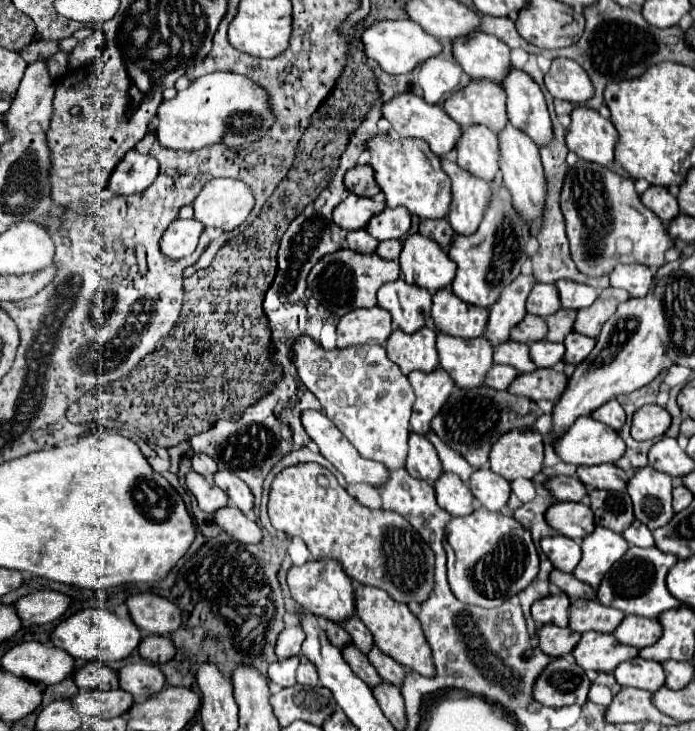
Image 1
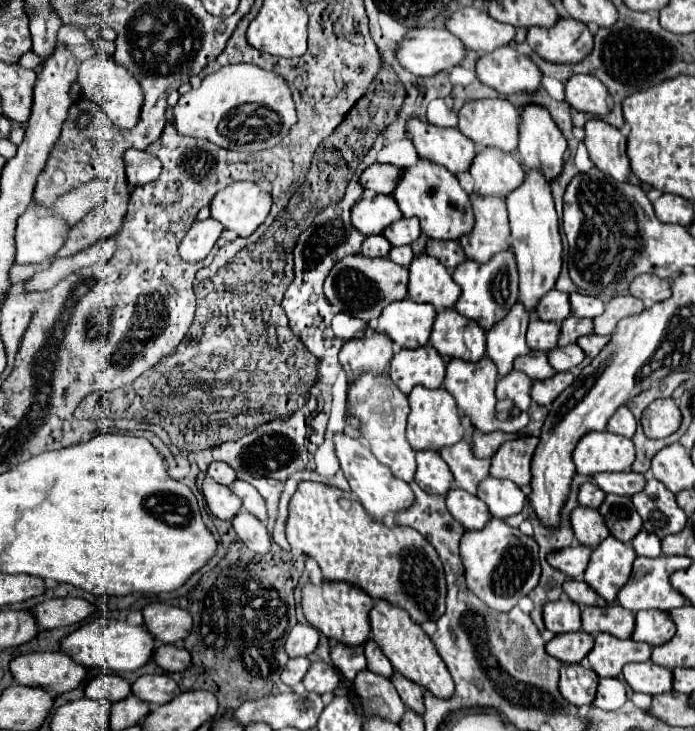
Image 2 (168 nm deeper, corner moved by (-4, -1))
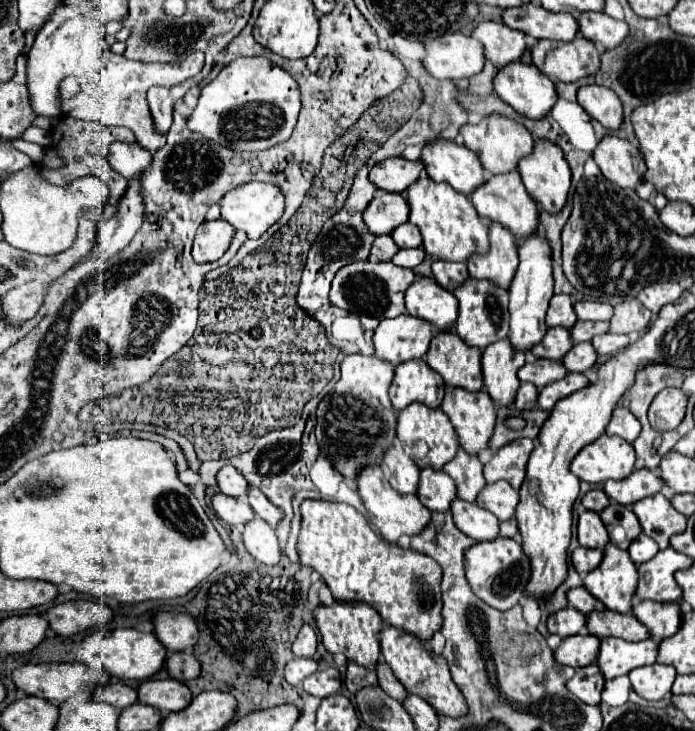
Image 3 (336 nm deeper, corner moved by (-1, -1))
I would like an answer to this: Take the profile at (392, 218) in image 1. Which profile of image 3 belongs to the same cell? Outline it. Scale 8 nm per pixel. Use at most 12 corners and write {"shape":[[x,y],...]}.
{"shape":[[403,223],[391,233],[399,249],[421,247],[419,229]]}

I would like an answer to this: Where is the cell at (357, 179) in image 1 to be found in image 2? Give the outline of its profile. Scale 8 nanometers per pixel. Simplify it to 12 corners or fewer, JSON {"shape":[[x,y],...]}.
{"shape":[[374,163],[360,185],[388,195],[396,189],[402,169]]}

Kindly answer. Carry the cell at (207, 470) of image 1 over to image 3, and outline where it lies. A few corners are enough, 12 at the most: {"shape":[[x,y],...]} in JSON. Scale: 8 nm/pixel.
{"shape":[[225,465],[217,471],[217,487],[225,495],[243,497],[247,481]]}

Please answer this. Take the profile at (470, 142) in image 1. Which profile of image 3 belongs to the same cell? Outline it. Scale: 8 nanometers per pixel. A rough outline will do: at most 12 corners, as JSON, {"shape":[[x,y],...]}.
{"shape":[[517,171],[491,175],[471,201],[513,235],[539,225]]}

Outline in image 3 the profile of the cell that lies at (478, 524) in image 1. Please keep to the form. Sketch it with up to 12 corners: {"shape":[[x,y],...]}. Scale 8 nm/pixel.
{"shape":[[515,539],[465,551],[471,591],[501,611],[519,603],[531,575]]}

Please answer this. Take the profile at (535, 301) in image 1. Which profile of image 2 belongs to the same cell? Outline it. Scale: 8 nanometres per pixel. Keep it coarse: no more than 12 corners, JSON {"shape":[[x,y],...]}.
{"shape":[[552,289],[538,307],[538,319],[562,323],[570,317],[568,295]]}

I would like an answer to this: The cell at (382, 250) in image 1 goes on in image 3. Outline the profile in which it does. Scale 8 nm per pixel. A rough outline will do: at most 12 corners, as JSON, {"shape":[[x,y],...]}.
{"shape":[[401,249],[391,261],[413,269],[425,257],[423,249]]}

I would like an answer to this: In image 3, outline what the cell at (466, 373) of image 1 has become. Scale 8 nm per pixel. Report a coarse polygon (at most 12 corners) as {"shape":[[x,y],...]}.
{"shape":[[445,387],[441,409],[459,445],[477,455],[495,427],[485,389]]}

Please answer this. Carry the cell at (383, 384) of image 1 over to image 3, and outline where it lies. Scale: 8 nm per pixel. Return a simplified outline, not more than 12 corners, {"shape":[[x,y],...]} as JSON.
{"shape":[[395,441],[383,455],[389,483],[415,493],[419,467]]}

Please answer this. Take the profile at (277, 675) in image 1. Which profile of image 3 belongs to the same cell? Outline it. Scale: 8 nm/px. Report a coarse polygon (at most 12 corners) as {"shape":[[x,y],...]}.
{"shape":[[293,657],[285,665],[285,681],[299,685],[317,671],[317,661]]}

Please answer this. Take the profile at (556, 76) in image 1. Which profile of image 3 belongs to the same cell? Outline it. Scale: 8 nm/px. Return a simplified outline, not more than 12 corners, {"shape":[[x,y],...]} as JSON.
{"shape":[[583,85],[577,103],[607,129],[623,121],[607,87]]}

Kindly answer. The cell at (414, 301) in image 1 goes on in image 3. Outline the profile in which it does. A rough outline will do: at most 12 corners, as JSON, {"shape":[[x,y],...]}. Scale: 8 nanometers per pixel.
{"shape":[[411,315],[381,319],[375,355],[391,365],[423,357],[433,329]]}

